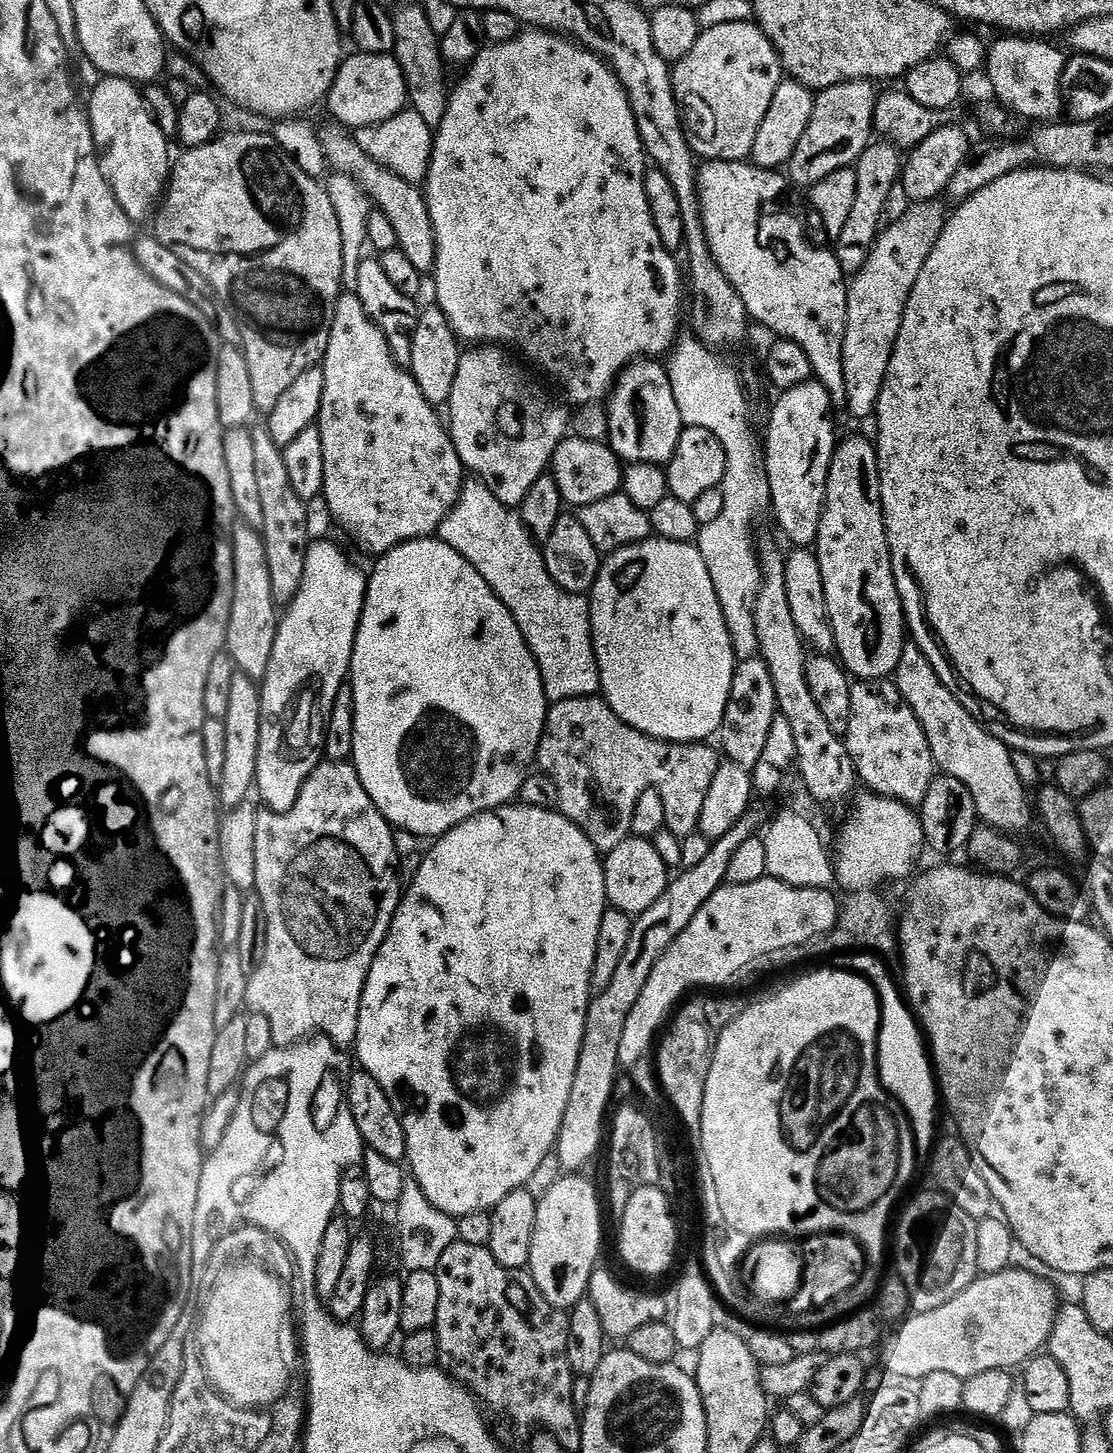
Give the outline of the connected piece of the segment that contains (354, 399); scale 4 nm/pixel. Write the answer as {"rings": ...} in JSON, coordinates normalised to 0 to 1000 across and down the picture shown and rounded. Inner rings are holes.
{"rings":[[[313,200],[303,203],[302,209],[297,211],[296,222],[294,224],[295,237],[291,240],[289,254],[291,255],[291,268],[288,271],[288,282],[286,286],[286,295],[291,316],[291,330],[289,335],[289,345],[295,349],[295,352],[309,363],[309,366],[327,380],[332,380],[334,384],[341,384],[351,377],[363,374],[367,372],[379,372],[387,370],[404,354],[413,341],[413,337],[419,332],[419,323],[413,317],[410,308],[406,306],[403,295],[392,287],[393,281],[376,268],[369,255],[356,251],[357,246],[350,236],[350,232],[342,228],[329,216],[325,208],[321,205],[319,200]]]}

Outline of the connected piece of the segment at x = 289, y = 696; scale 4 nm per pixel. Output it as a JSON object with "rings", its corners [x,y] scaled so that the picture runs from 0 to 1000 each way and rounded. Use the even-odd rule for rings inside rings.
{"rings":[[[284,372],[280,375],[279,374],[280,372],[272,378],[273,389],[271,390],[271,395],[270,396],[270,403],[266,408],[262,409],[262,412],[259,414],[257,418],[254,419],[253,423],[251,425],[248,435],[243,442],[244,449],[241,451],[241,460],[237,462],[236,469],[232,474],[234,480],[234,519],[235,521],[237,522],[230,524],[230,539],[228,542],[231,546],[234,544],[234,548],[237,550],[236,555],[246,559],[259,559],[260,557],[262,556],[275,535],[284,529],[284,518],[286,520],[286,518],[291,513],[293,489],[297,488],[298,484],[302,482],[302,478],[310,473],[311,469],[314,467],[316,458],[316,445],[318,445],[318,439],[320,438],[323,423],[327,419],[327,412],[331,408],[331,400],[328,394],[323,394],[323,392],[305,381],[302,375],[297,374],[295,372]]]}

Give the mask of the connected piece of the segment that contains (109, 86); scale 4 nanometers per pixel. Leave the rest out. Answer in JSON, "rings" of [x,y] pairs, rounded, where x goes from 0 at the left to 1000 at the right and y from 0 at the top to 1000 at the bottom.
{"rings":[[[93,54],[91,56],[81,65],[77,79],[87,106],[88,120],[93,125],[99,123],[100,129],[108,129],[104,143],[108,154],[112,157],[110,160],[110,168],[117,169],[122,165],[119,164],[122,158],[120,152],[129,151],[134,148],[133,151],[137,148],[142,136],[148,131],[152,125],[153,96],[141,85],[140,81],[137,79],[123,58],[118,55],[103,54]]]}

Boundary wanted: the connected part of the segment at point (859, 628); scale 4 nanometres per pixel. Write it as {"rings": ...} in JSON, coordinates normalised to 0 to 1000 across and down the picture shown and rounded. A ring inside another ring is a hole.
{"rings":[[[757,301],[751,306],[731,379],[739,392],[742,420],[751,440],[750,451],[756,458],[770,469],[801,466],[810,453],[814,427],[794,364],[787,306],[781,301]]]}

